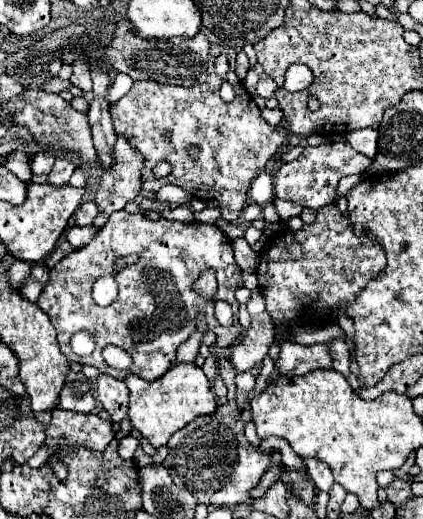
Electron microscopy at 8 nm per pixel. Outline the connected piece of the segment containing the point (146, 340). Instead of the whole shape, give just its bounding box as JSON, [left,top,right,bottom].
[37,211,243,381]

